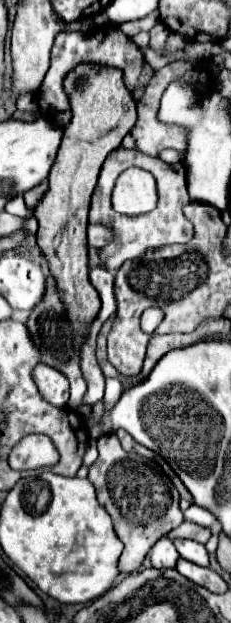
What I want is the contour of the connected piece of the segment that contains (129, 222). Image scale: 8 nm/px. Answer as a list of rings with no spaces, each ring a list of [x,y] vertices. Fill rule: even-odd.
[[[123,146],[113,150],[107,156],[107,160],[105,160],[105,164],[101,168],[99,182],[95,186],[95,192],[93,192],[93,198],[91,198],[91,208],[89,208],[89,222],[91,224],[107,224],[107,226],[111,226],[115,230],[115,240],[111,244],[107,244],[105,248],[101,248],[101,264],[107,270],[117,270],[125,260],[139,258],[149,248],[189,242],[191,236],[193,236],[193,226],[183,214],[183,206],[187,202],[191,202],[191,200],[189,200],[189,194],[187,194],[187,180],[185,180],[185,164],[183,162],[165,164],[159,158],[147,156],[147,154],[139,152],[139,150],[125,150]],[[131,166],[139,166],[143,170],[149,170],[153,176],[159,178],[157,180],[157,194],[159,194],[157,208],[147,212],[147,214],[141,214],[141,216],[123,216],[123,214],[117,214],[111,208],[113,184],[115,184],[117,176],[123,170],[131,168]]]

